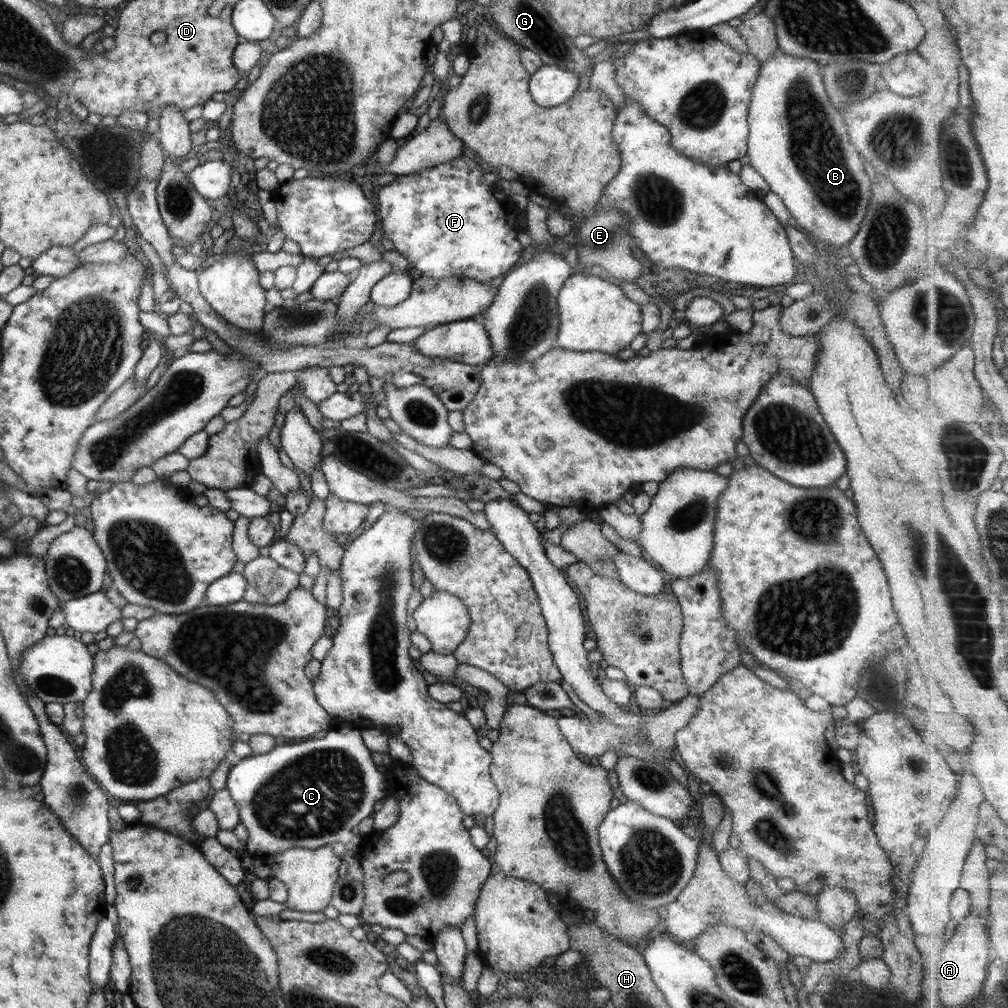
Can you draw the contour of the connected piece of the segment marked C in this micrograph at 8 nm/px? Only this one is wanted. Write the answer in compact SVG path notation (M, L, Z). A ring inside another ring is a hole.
M341 726L339 729L327 730L325 736L321 738L304 739L303 742L293 742L293 744L275 745L269 752L258 755L251 754L249 757L240 759L237 764L230 766L227 774L225 789L229 791L237 812L240 816L240 823L247 830L247 842L245 844L246 851L253 858L260 858L261 856L273 854L277 850L285 850L285 848L307 848L313 850L320 846L327 845L334 842L341 842L345 846L345 851L356 854L364 838L355 832L355 827L363 818L367 818L373 813L373 804L377 800L381 800L389 795L387 789L388 785L385 782L384 774L377 772L377 767L369 756L370 751L363 745L361 736L359 736L360 729L355 729L353 726Z

